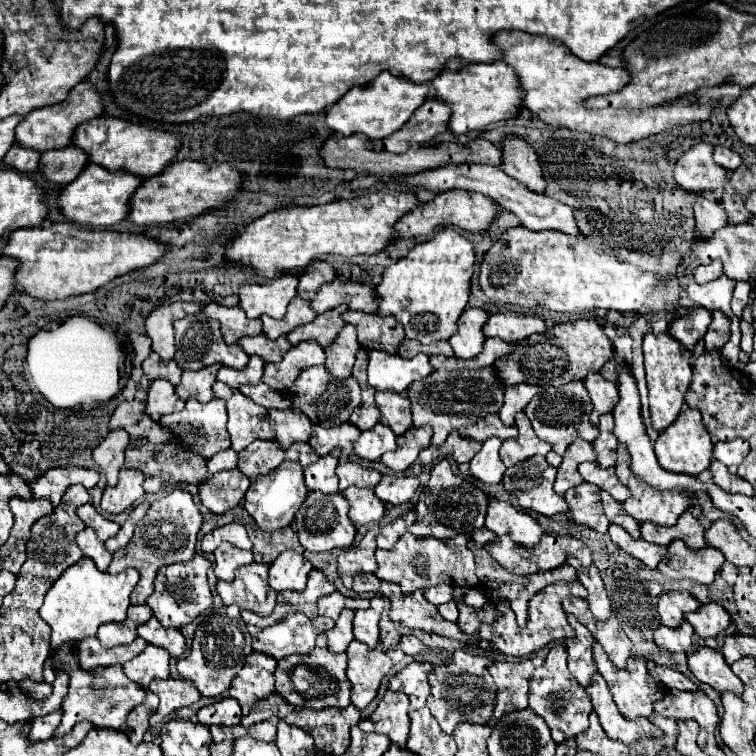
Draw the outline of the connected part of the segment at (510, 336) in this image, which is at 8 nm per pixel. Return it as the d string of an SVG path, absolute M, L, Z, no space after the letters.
M493 314L483 326L487 338L501 338L507 342L519 342L535 332L545 332L545 324L541 318L529 314Z

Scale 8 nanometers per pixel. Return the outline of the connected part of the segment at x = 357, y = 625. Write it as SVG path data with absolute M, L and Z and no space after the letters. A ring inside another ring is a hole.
M375 596L371 600L371 606L367 610L355 610L355 620L353 620L353 632L355 638L369 648L375 648L379 642L379 616L383 610L383 600Z

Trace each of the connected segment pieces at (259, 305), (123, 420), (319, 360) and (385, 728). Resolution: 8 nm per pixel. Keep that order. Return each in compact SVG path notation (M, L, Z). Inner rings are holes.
M281 274L279 278L263 284L245 280L239 294L239 306L245 310L247 318L259 318L267 314L275 320L281 320L295 294L297 276L293 274Z
M139 400L121 402L111 420L109 428L123 428L129 434L129 444L125 450L125 468L141 470L145 474L145 492L159 492L165 486L177 486L177 484L195 484L199 486L203 480L207 480L207 460L199 458L199 454L191 452L179 452L177 440L171 432L161 428L151 416L143 412L145 404Z
M301 342L293 346L279 364L265 364L263 382L273 390L289 390L293 380L309 366L325 364L325 352L317 342Z
M387 690L375 712L369 718L359 720L359 728L363 732L379 732L391 738L393 744L405 748L409 734L409 696L403 692Z

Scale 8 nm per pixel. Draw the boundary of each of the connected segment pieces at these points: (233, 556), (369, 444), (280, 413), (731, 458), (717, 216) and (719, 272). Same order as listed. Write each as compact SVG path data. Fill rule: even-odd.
M221 544L213 552L213 556L215 556L215 576L227 582L233 580L233 572L237 566L253 562L253 554L249 550L239 550L233 544Z
M383 422L373 426L371 430L361 432L353 444L353 452L363 460L379 460L385 452L391 452L395 448L395 434Z
M295 408L269 410L269 424L281 448L289 448L295 442L307 442L311 436L311 422Z
M741 438L731 440L731 442L717 442L713 446L713 456L715 460L723 462L723 464L741 464L743 458L749 452L749 444Z
M699 196L695 202L695 234L697 236L711 236L715 230L727 226L727 212L723 208L721 200L707 200L705 196Z
M719 260L707 264L707 266L697 266L695 272L693 272L693 278L697 284L705 284L705 282L711 282L715 278L723 276L723 266L719 264Z

